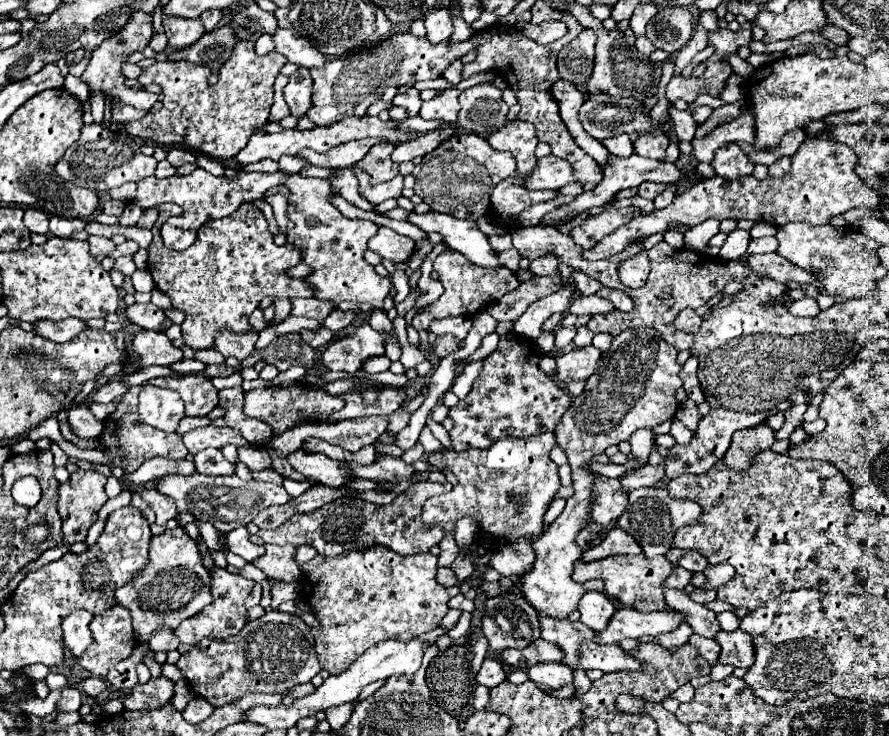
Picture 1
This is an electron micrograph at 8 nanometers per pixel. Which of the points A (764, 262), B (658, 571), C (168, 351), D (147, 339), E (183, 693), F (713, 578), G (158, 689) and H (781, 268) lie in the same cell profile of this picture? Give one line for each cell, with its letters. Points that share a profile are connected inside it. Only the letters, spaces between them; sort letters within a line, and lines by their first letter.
A H
B
C D
E
F
G

